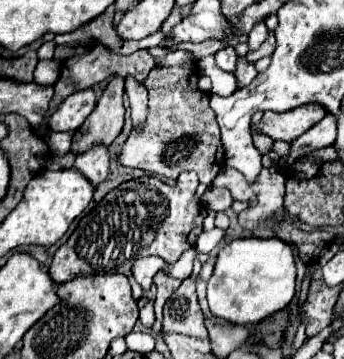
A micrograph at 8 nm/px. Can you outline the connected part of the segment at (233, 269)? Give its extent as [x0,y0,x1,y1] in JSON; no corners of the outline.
[208,238,296,324]

